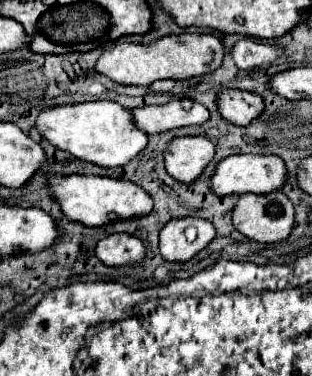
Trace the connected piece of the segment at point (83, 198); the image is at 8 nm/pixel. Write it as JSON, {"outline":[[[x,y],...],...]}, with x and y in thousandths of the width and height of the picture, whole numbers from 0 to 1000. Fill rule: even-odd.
{"outline":[[[253,463],[170,468],[157,479],[157,505],[196,537],[202,569],[272,601],[337,601],[369,585],[452,580],[465,569],[484,569],[490,559],[490,527],[478,527],[478,516],[452,495],[413,479],[369,479],[337,468],[253,468]]]}

